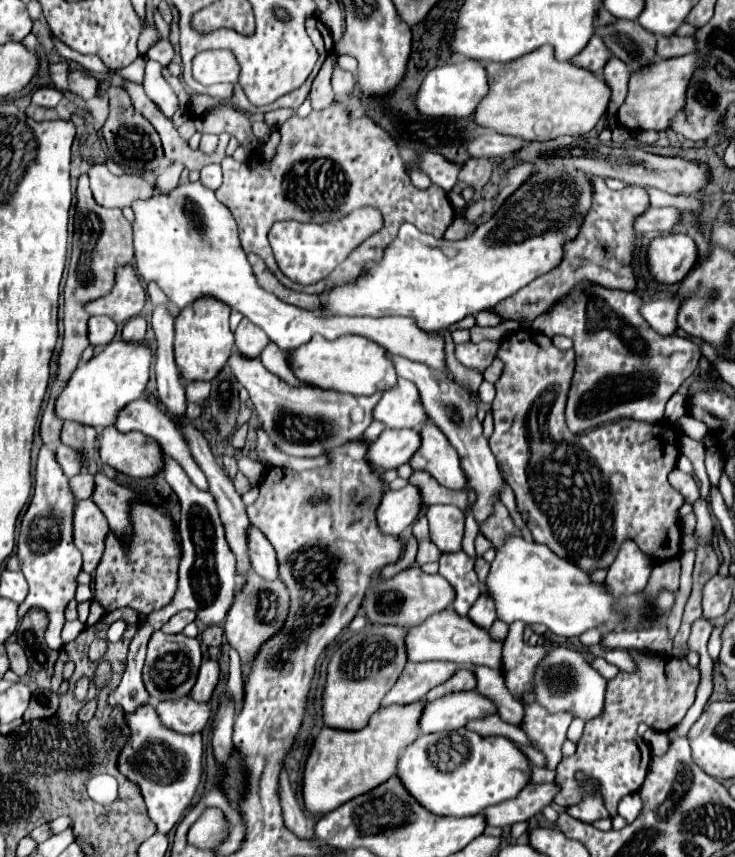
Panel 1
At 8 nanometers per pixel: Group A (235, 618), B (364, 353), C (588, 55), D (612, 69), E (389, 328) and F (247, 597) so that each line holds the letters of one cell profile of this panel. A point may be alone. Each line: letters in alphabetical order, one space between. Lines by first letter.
A F
B
C
D
E

